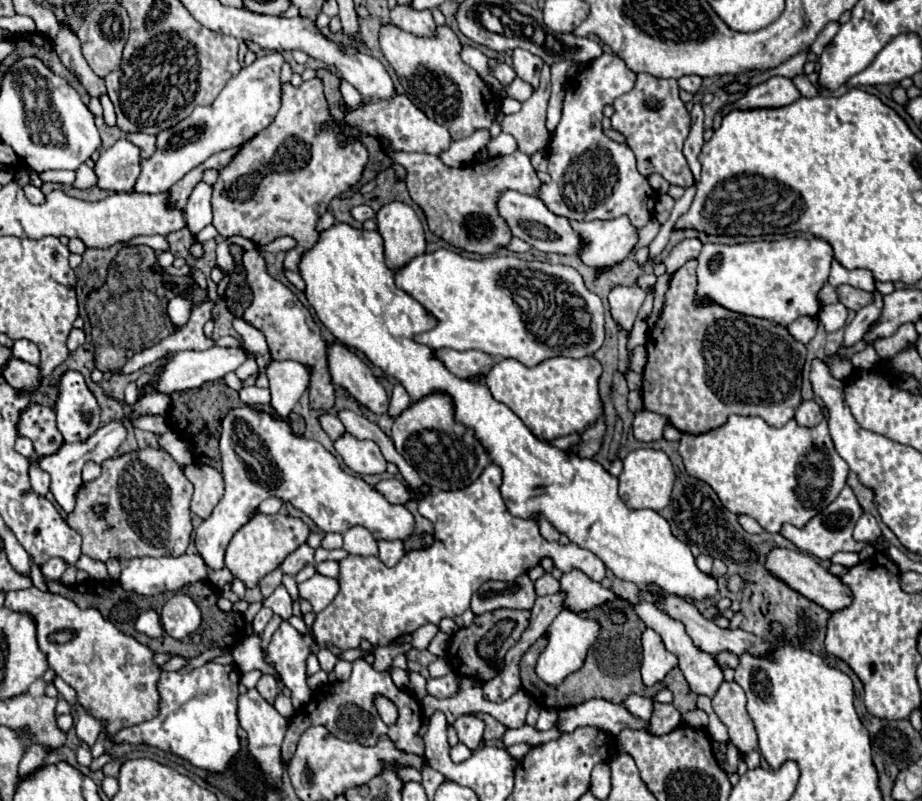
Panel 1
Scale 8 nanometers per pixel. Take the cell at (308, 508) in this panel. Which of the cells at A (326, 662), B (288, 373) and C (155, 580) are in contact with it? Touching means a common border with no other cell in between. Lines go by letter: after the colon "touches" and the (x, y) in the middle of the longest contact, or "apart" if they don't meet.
A: apart
B: touches (279, 416)
C: touches (203, 560)

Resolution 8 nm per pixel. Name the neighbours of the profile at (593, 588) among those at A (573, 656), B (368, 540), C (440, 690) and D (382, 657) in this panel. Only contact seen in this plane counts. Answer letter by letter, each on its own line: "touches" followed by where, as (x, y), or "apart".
A: touches (571, 610)
B: apart
C: apart
D: apart

